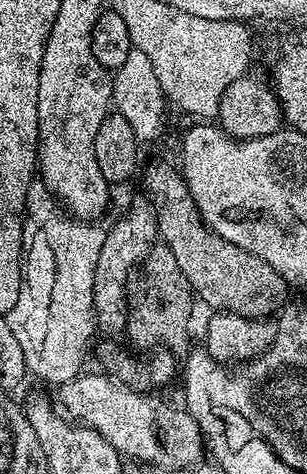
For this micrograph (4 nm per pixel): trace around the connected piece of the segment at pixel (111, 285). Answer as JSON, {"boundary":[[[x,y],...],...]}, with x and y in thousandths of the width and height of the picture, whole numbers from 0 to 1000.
{"boundary":[[[459,414],[430,426],[430,437],[407,447],[365,479],[349,479],[332,515],[332,532],[319,540],[319,565],[306,570],[306,679],[352,705],[378,705],[417,684],[417,624],[423,597],[446,576],[450,563],[482,542],[495,521],[511,517],[508,443],[479,416]]]}

